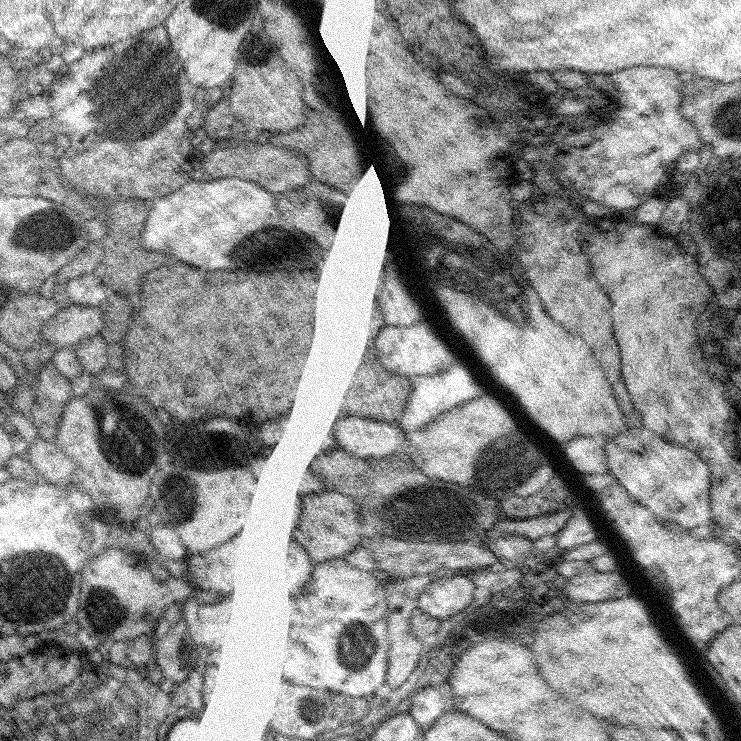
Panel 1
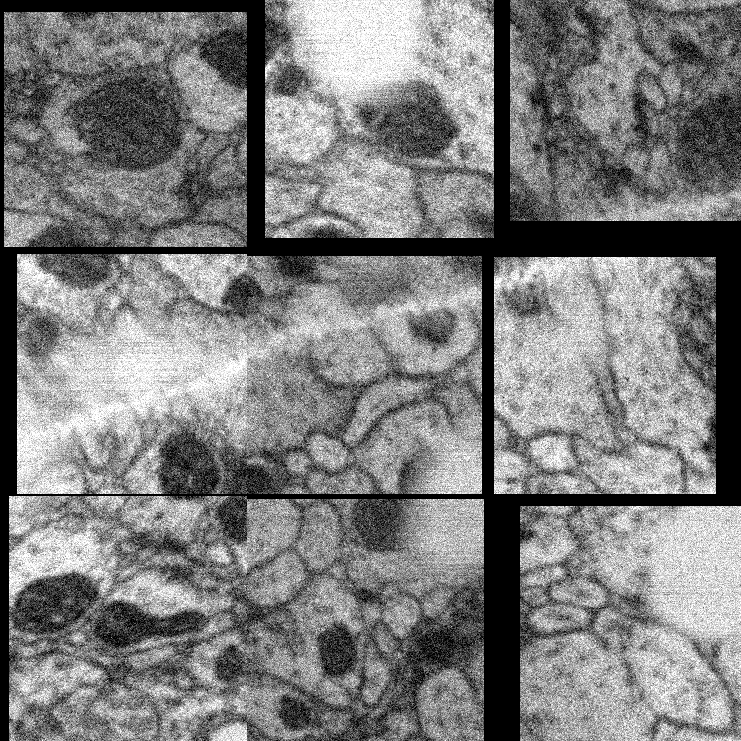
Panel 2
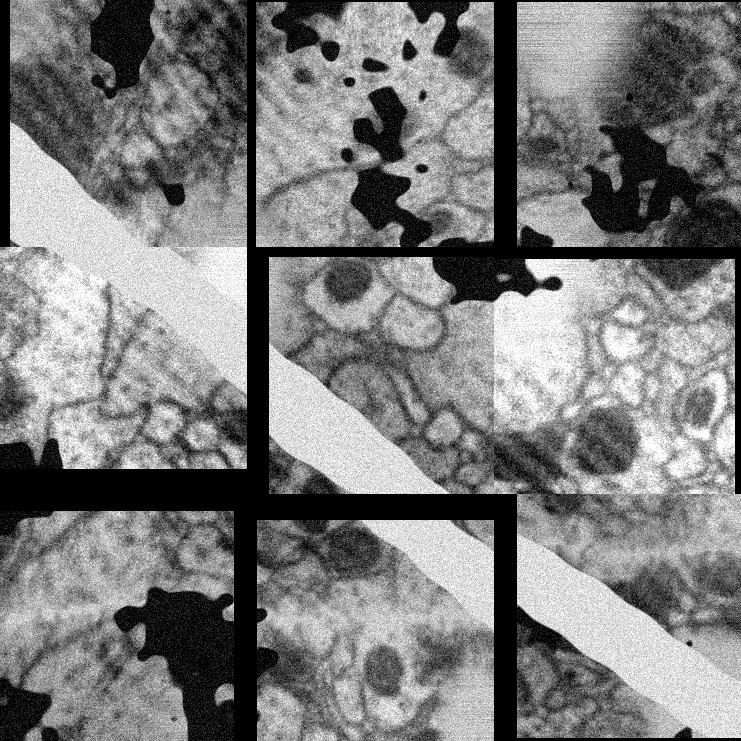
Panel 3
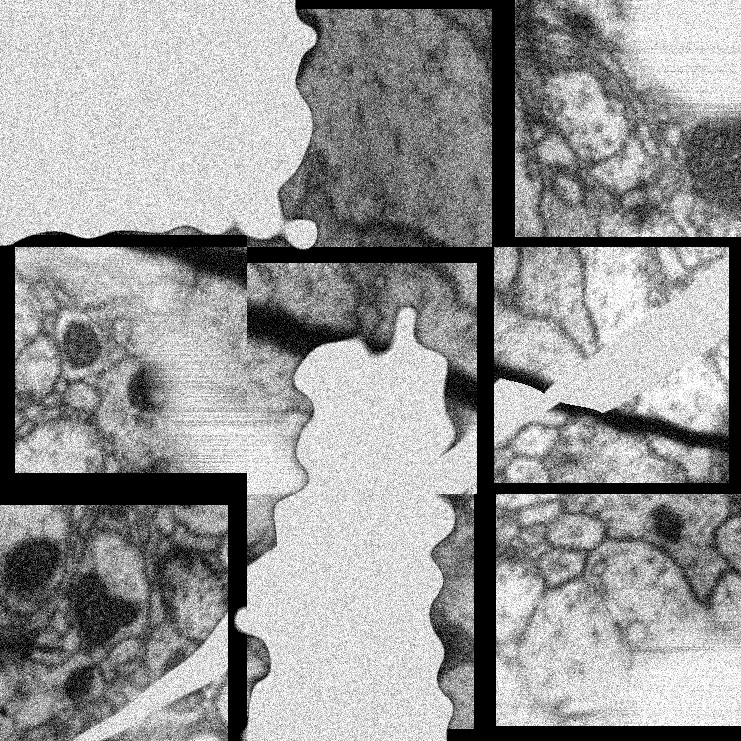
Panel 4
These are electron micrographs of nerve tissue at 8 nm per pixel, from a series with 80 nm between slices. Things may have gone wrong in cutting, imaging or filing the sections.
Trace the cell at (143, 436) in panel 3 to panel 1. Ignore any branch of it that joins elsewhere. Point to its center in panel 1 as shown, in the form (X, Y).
(588, 457)

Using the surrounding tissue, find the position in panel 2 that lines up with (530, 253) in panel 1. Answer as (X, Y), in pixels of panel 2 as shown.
(558, 198)

